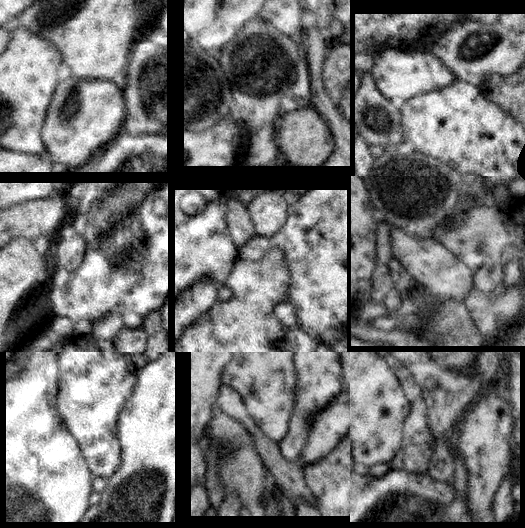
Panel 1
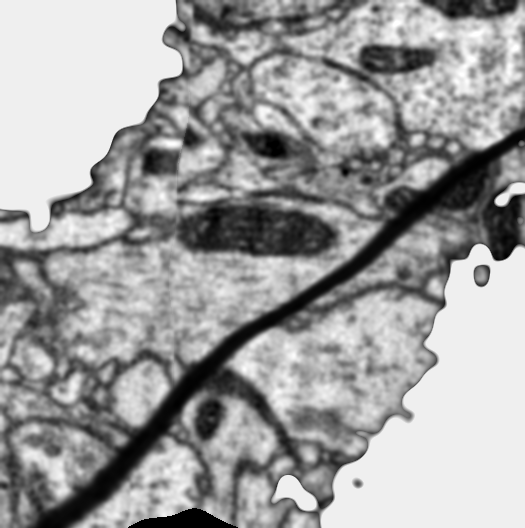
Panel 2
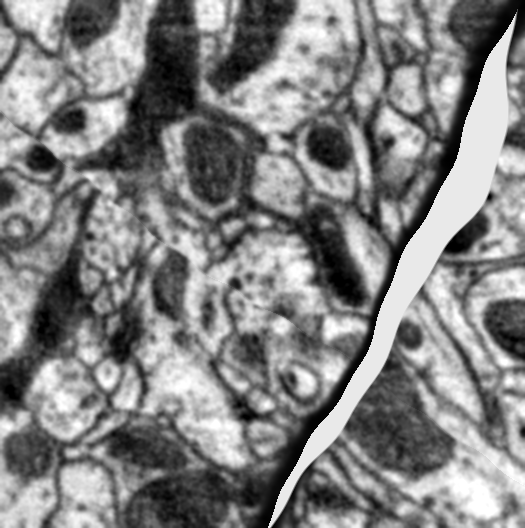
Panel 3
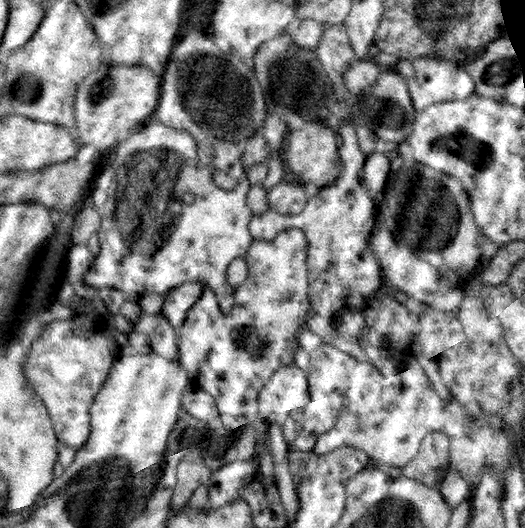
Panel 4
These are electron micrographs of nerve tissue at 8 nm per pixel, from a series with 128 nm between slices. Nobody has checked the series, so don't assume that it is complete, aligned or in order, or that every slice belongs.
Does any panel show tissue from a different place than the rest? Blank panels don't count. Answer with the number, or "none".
2

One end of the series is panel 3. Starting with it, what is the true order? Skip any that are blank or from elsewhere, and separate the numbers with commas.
3, 4, 1

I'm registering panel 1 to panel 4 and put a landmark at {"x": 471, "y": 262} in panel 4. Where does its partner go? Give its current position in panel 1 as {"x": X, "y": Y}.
{"x": 459, "y": 230}

